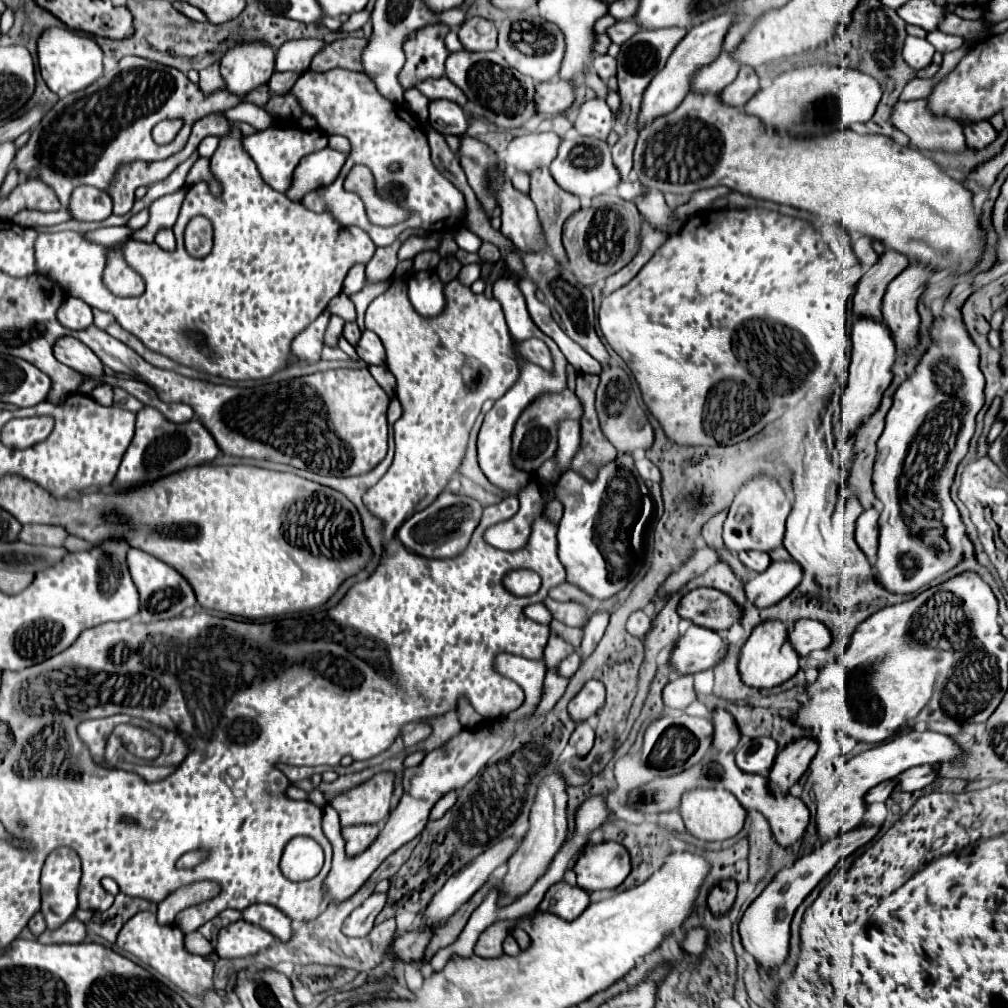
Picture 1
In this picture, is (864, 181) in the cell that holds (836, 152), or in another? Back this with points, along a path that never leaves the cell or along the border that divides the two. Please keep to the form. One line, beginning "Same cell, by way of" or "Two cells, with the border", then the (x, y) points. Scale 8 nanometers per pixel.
Same cell, by way of (849, 166)

